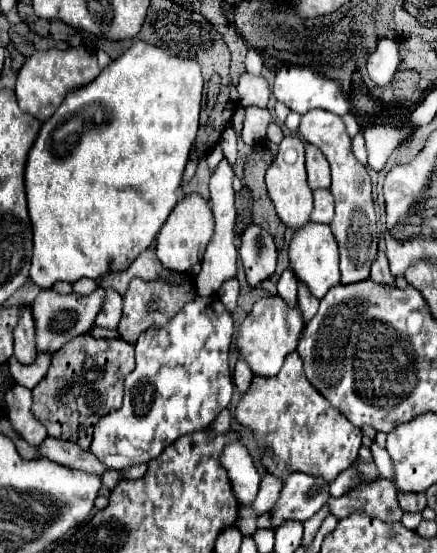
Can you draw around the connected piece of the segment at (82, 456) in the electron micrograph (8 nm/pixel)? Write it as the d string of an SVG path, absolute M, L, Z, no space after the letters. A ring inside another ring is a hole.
M45 438L45 442L39 444L37 458L47 458L51 462L57 462L67 468L77 468L89 474L103 476L107 470L89 454L89 450L81 450L79 446L73 446L73 442L65 442L61 438Z

